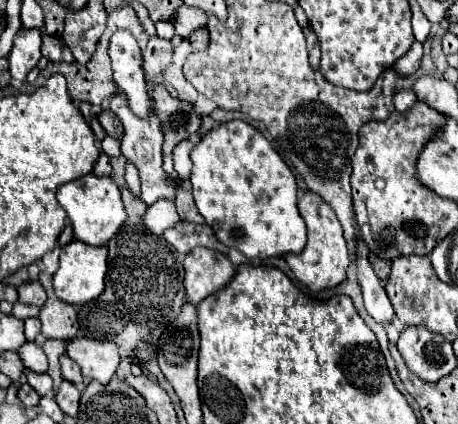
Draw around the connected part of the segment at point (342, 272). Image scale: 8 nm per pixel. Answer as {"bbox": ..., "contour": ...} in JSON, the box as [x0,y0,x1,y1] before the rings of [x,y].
{"bbox":[286,192,350,292],"contour":[[[300,192],[298,208],[308,226],[308,244],[300,254],[288,254],[286,262],[294,272],[294,276],[310,290],[320,292],[326,288],[334,288],[342,280],[346,280],[346,270],[350,266],[350,256],[348,256],[346,240],[342,236],[342,226],[336,214],[332,214],[332,208],[322,198],[316,198],[314,192]]]}

